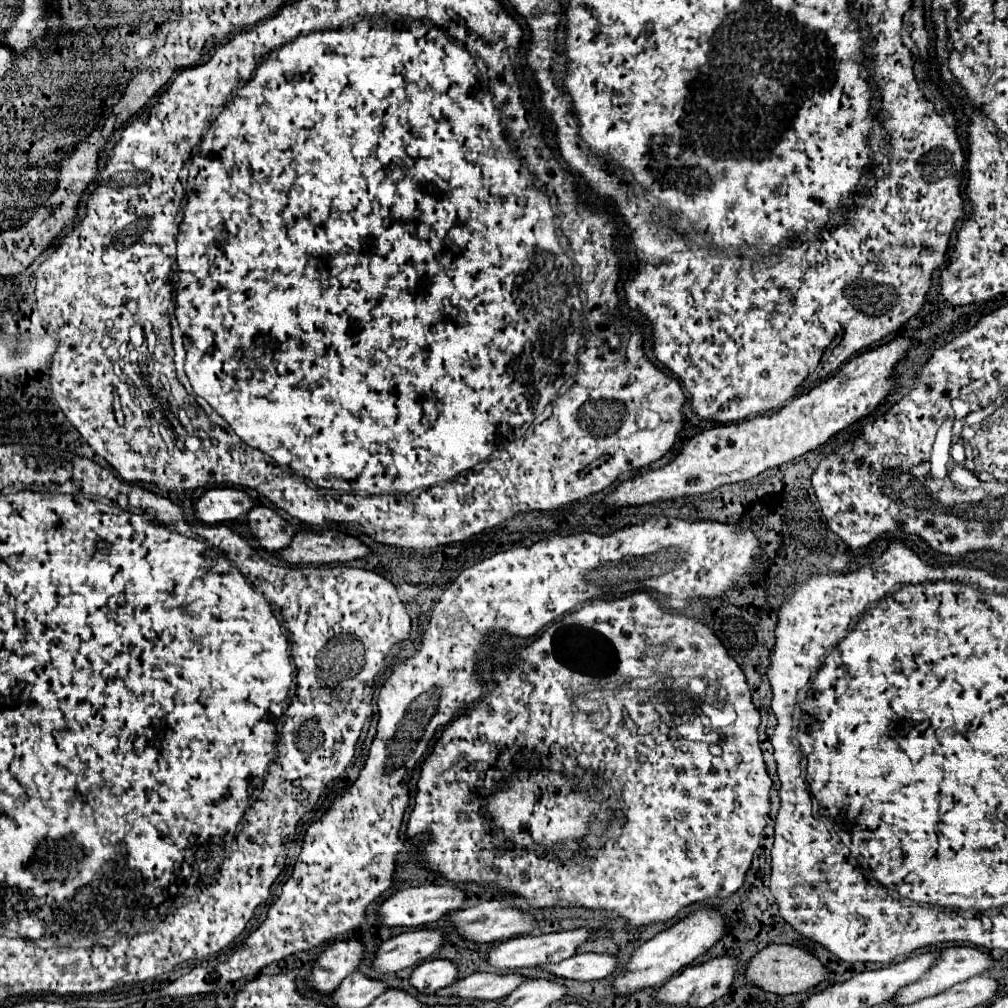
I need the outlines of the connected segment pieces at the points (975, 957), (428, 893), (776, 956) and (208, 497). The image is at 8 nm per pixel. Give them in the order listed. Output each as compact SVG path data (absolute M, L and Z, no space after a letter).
M966 946L944 948L940 950L940 960L936 960L936 964L932 964L932 968L920 980L916 980L916 984L904 986L892 998L892 1002L900 1006L912 1004L920 998L944 992L950 986L964 982L976 974L982 974L990 968L992 968L992 958L978 948L966 948Z
M430 884L430 886L416 886L416 888L402 888L396 890L388 900L384 900L378 906L378 922L384 928L420 928L428 922L440 920L442 916L446 916L452 910L462 908L462 904L466 902L466 896L462 894L460 888L456 886L438 886L438 884Z
M772 944L762 948L744 968L744 976L746 976L746 984L758 986L766 992L772 994L798 994L798 992L808 992L810 988L818 986L820 980L826 978L826 968L822 966L822 962L812 956L810 952L796 948L796 946L784 946L784 944Z
M210 488L202 498L194 504L196 518L202 524L218 524L226 520L236 520L246 516L252 510L252 498L236 488Z

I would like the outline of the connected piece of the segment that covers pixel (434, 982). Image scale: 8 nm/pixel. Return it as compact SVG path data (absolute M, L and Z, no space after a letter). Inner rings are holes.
M432 960L416 966L410 976L410 984L424 994L434 994L436 990L452 984L458 976L458 966L450 960Z

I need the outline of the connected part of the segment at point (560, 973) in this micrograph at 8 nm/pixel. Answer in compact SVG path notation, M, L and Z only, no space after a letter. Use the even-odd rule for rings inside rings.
M574 954L572 958L566 958L558 964L540 964L538 968L558 978L590 982L610 976L618 968L618 962L608 954Z

